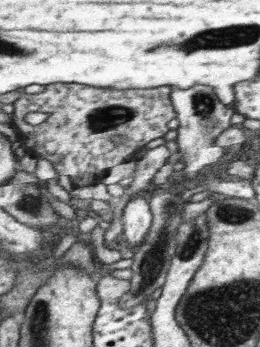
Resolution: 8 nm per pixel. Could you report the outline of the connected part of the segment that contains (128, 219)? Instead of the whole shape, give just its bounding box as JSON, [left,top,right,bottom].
[121,193,153,246]

